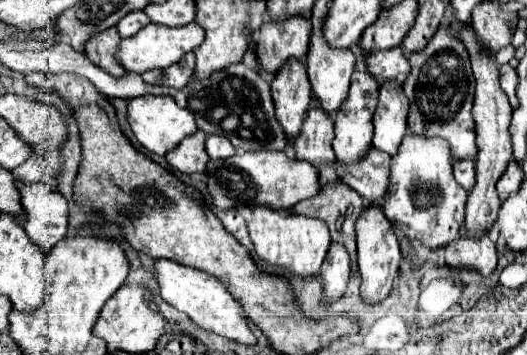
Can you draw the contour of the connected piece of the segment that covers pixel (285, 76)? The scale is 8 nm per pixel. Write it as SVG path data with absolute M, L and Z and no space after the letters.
M289 59L283 65L283 71L279 71L271 83L271 97L275 103L277 121L281 123L289 145L293 145L303 129L311 103L311 85L303 63Z

